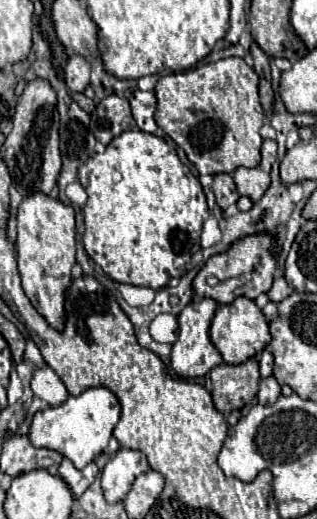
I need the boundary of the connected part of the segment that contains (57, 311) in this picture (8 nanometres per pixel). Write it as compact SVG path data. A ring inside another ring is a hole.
M35 193L31 197L25 197L17 209L17 265L19 275L23 281L23 291L33 303L33 307L47 319L47 323L63 331L65 329L65 291L69 289L71 267L75 265L75 213L73 207L63 205L57 199L51 199L43 193Z

